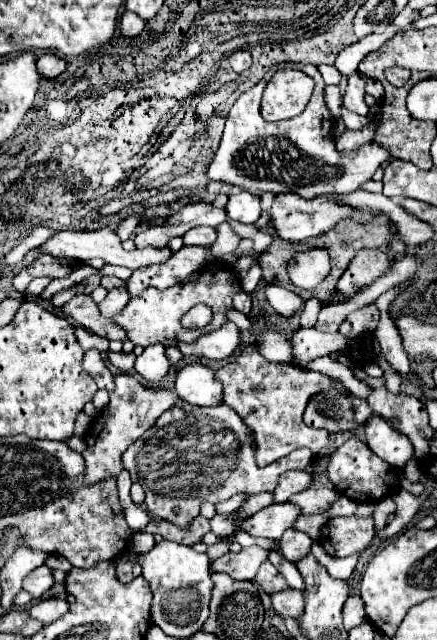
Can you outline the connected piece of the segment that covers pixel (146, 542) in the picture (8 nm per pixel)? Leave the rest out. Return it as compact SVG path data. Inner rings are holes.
M140 532L140 534L136 534L136 536L132 538L130 550L132 550L132 552L138 552L138 554L144 554L144 552L148 552L152 546L154 546L154 536Z

